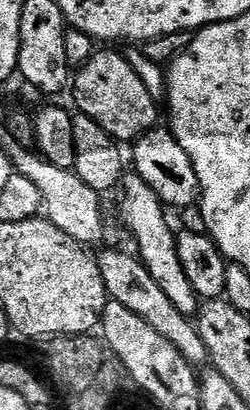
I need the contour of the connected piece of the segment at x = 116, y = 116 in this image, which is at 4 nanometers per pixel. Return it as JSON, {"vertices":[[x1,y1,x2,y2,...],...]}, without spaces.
{"vertices":[[101,48,72,75,71,95,76,109,91,116,103,132,107,132,121,144,133,144,149,130,158,125,157,108,159,102,150,92,124,53,116,54,116,49]]}

